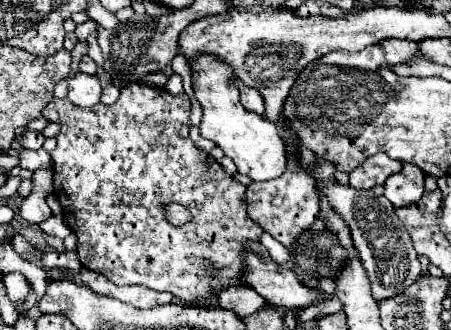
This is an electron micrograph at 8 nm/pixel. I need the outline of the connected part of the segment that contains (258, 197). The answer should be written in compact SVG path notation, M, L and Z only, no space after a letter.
M293 168L285 170L279 178L267 182L253 182L247 186L247 206L249 216L263 226L275 240L279 240L287 250L293 250L297 238L309 230L319 218L319 202L317 202L317 186L313 186L313 178L305 172L295 172Z

